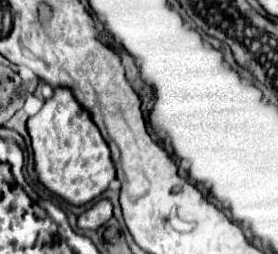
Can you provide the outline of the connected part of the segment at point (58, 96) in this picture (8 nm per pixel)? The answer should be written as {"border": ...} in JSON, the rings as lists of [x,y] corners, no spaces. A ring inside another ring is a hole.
{"border":[[[67,87],[53,91],[51,99],[45,101],[41,111],[29,117],[27,129],[39,181],[65,201],[73,205],[85,205],[99,197],[115,179],[115,167],[103,135],[91,121],[89,111],[77,103]]]}

